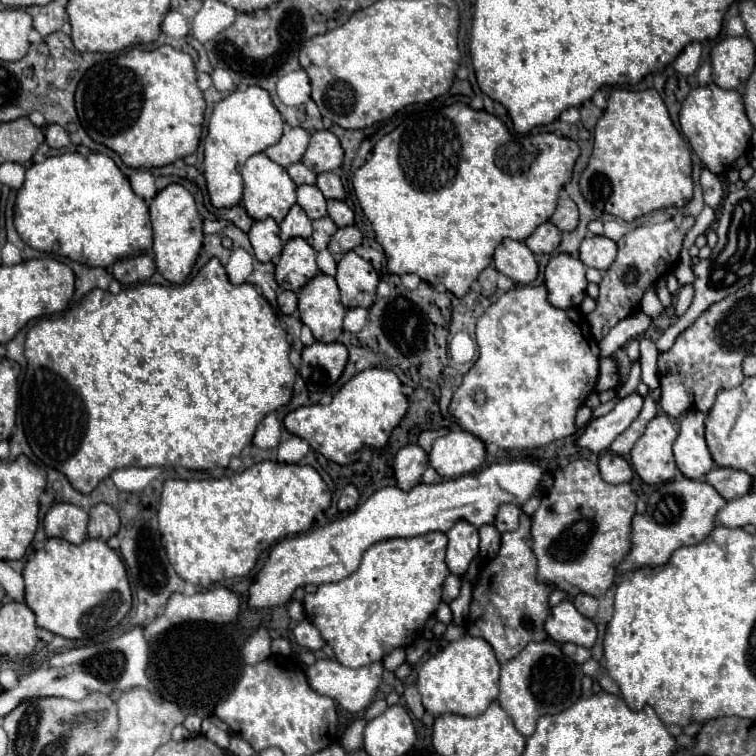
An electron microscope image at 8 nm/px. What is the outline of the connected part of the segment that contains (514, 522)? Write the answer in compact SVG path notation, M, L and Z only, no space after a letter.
M501 505L499 513L497 513L497 519L495 519L495 527L499 529L499 533L505 533L505 531L513 531L517 529L519 525L519 515L521 515L521 509L517 505Z

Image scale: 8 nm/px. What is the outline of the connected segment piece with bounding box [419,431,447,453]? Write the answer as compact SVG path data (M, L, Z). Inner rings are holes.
M423 431L421 435L419 435L419 445L429 453L431 451L431 445L433 445L433 441L437 439L437 437L441 437L445 434L441 433L447 433L444 431Z

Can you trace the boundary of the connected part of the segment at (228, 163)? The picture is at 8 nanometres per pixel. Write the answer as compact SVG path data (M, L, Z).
M259 85L239 87L215 105L207 125L203 160L203 173L207 179L207 191L213 207L235 207L242 202L244 186L241 167L251 155L275 145L281 139L281 133L283 117L271 103L269 93Z

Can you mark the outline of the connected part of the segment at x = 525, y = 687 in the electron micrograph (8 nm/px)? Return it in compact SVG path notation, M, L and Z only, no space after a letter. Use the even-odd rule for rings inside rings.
M533 641L515 659L501 667L499 689L499 705L509 713L517 731L525 737L531 737L541 715L557 715L581 697L581 671L579 665L569 659L557 643Z

